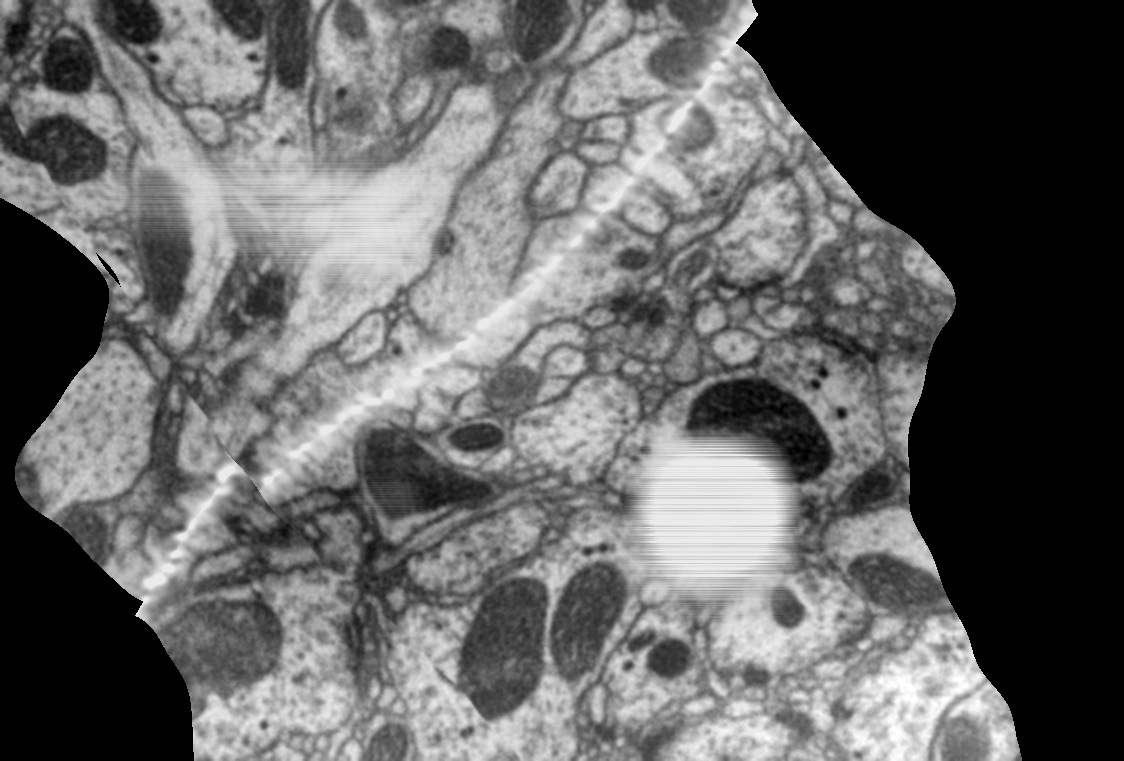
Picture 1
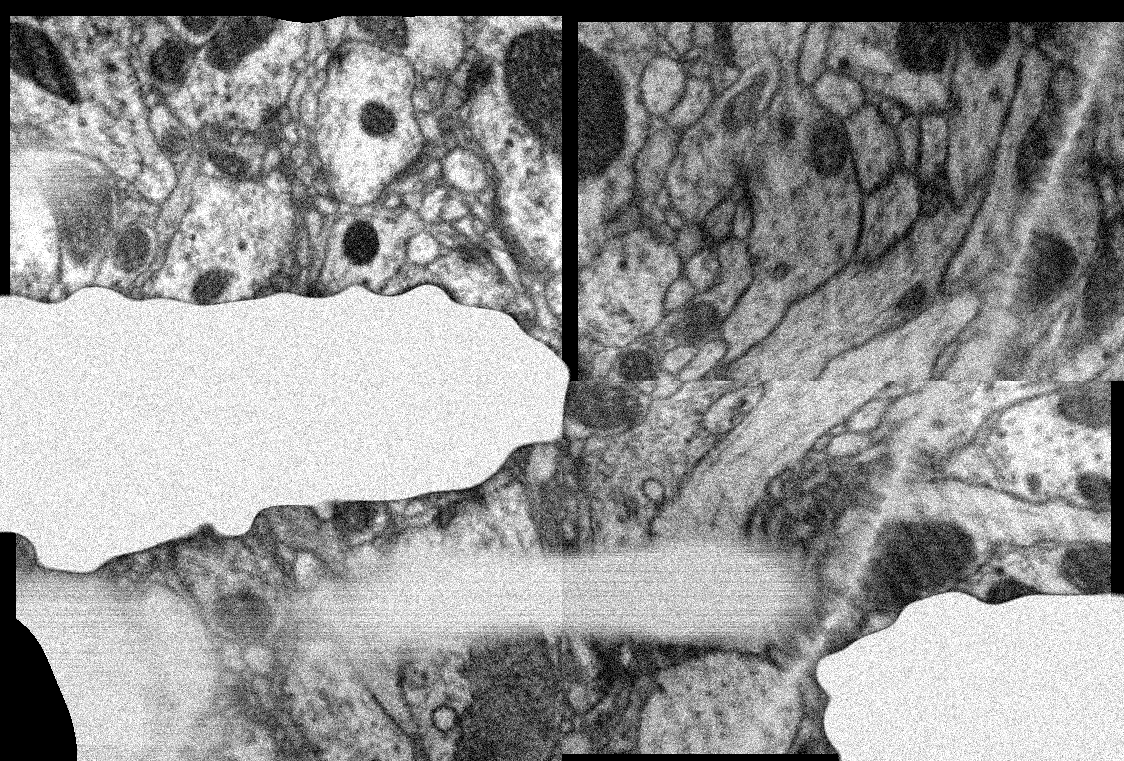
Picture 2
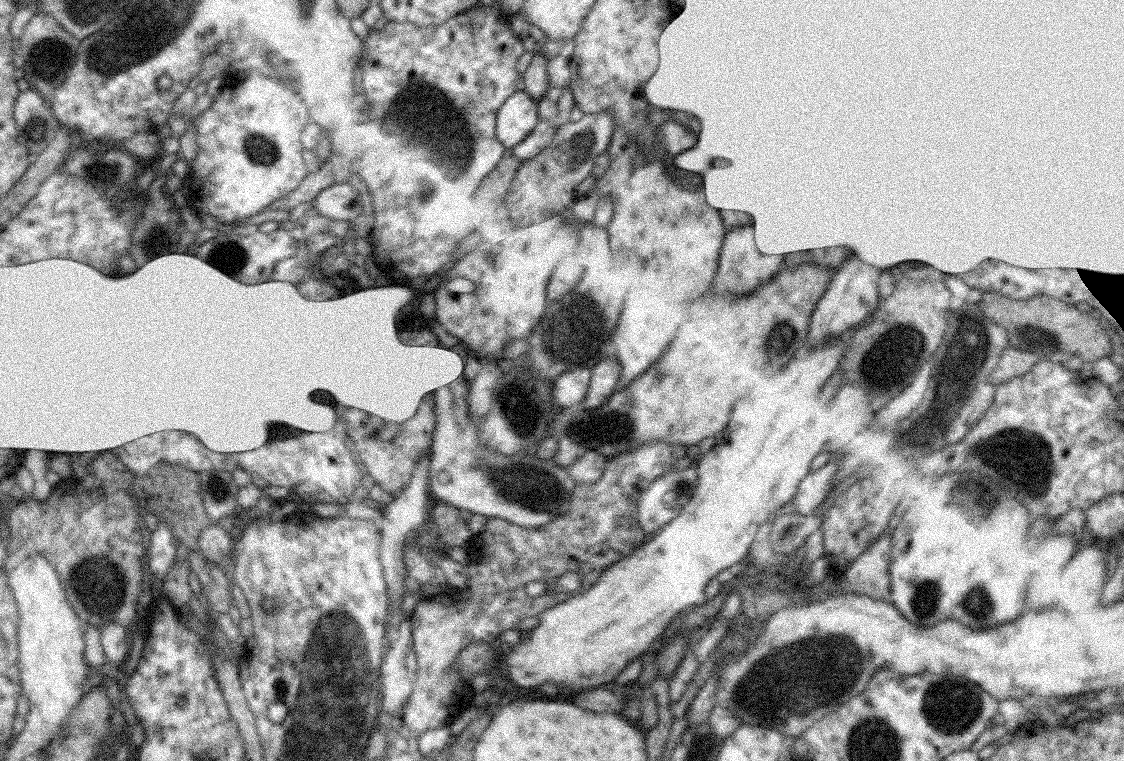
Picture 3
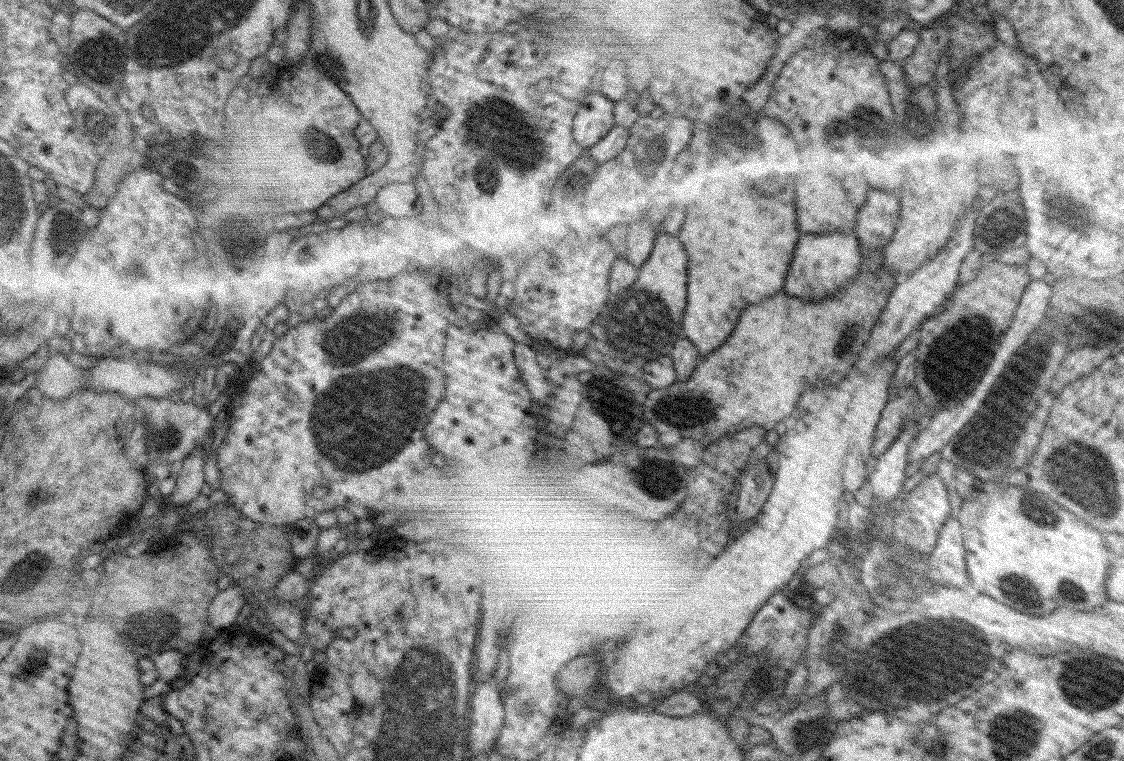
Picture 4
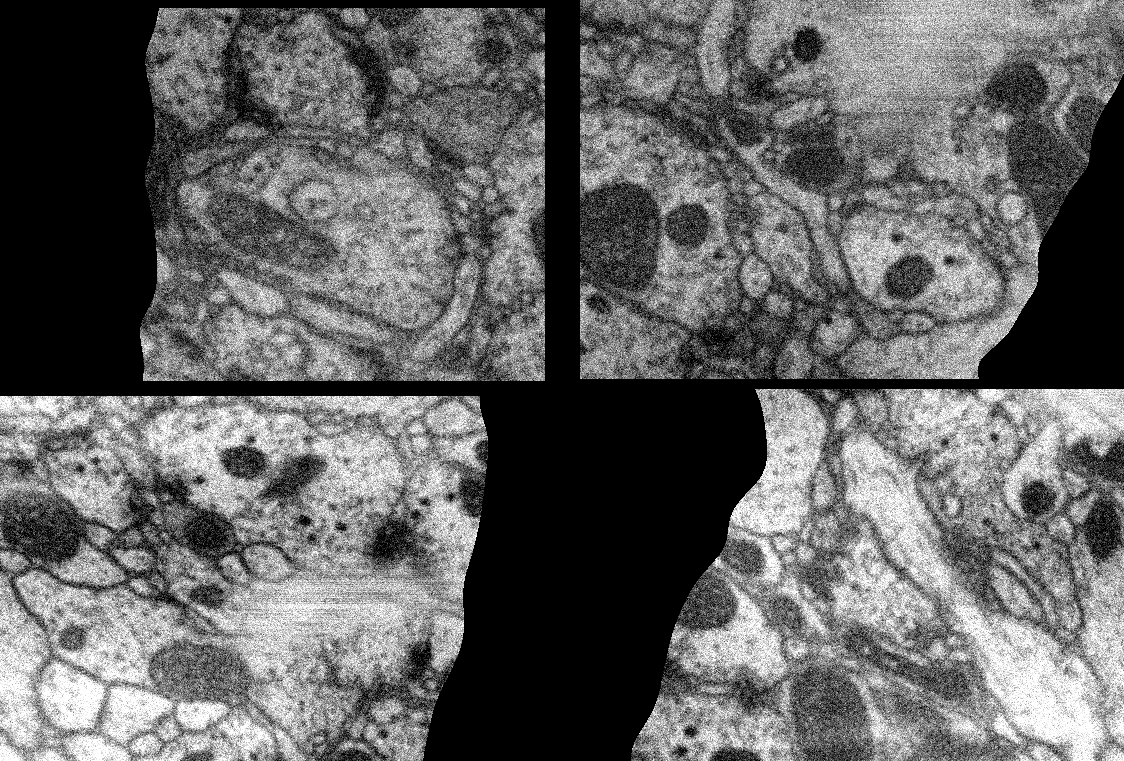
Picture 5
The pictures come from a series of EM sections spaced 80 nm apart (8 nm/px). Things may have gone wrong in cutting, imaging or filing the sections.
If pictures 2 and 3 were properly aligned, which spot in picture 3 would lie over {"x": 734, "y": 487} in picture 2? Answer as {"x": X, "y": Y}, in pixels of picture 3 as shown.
{"x": 660, "y": 587}

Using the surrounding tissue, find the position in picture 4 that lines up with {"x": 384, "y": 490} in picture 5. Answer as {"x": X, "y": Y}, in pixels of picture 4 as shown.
{"x": 495, "y": 48}

